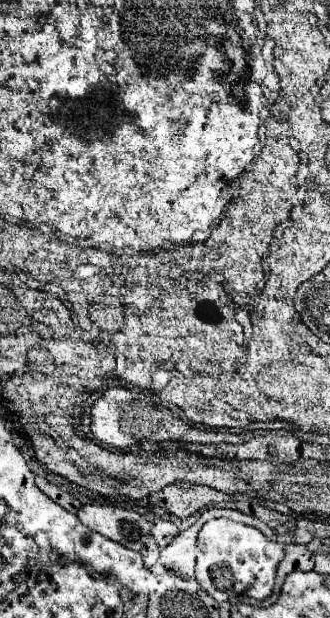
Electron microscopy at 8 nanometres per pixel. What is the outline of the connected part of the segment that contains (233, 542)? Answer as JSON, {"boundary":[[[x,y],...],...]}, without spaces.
{"boundary":[[[213,518],[205,522],[197,536],[195,578],[217,602],[225,602],[239,594],[263,600],[273,590],[279,558],[283,558],[283,548],[267,540],[257,528],[227,518]]]}

